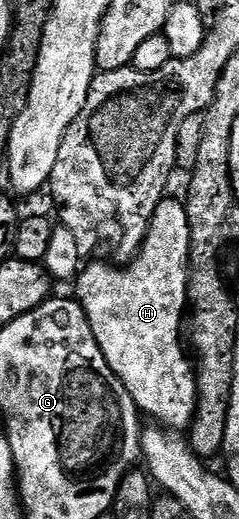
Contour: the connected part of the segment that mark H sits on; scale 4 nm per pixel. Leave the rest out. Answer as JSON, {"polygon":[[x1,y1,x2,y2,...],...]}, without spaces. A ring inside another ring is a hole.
{"polygon":[[166,196,161,199,161,203,157,205,155,216,149,225,149,231,145,237,145,243,141,246,141,251,138,252,137,257,132,262,121,264,110,264,105,260,93,260,101,262,93,262,84,267,78,273,75,279,77,285,77,294,75,293,76,301,80,302,87,320,91,324,91,332,95,332,95,340,99,344,99,348,103,352,103,356,107,360,107,364,111,368,111,372,115,372,115,376,119,376,119,380,123,380,123,388,127,388,127,392,131,396,131,400,135,400,138,411,146,419,152,420,154,423,160,424,164,429,170,432,185,432,192,426,193,420,197,415,199,409,198,401,198,386,197,376,195,373,194,363,189,362,189,358,185,355,185,350,181,347,181,321,187,318,187,307,190,305,188,298,188,276,189,276,189,250,191,249,191,228,188,226,188,216,185,211,184,201,177,202,172,196]]}

